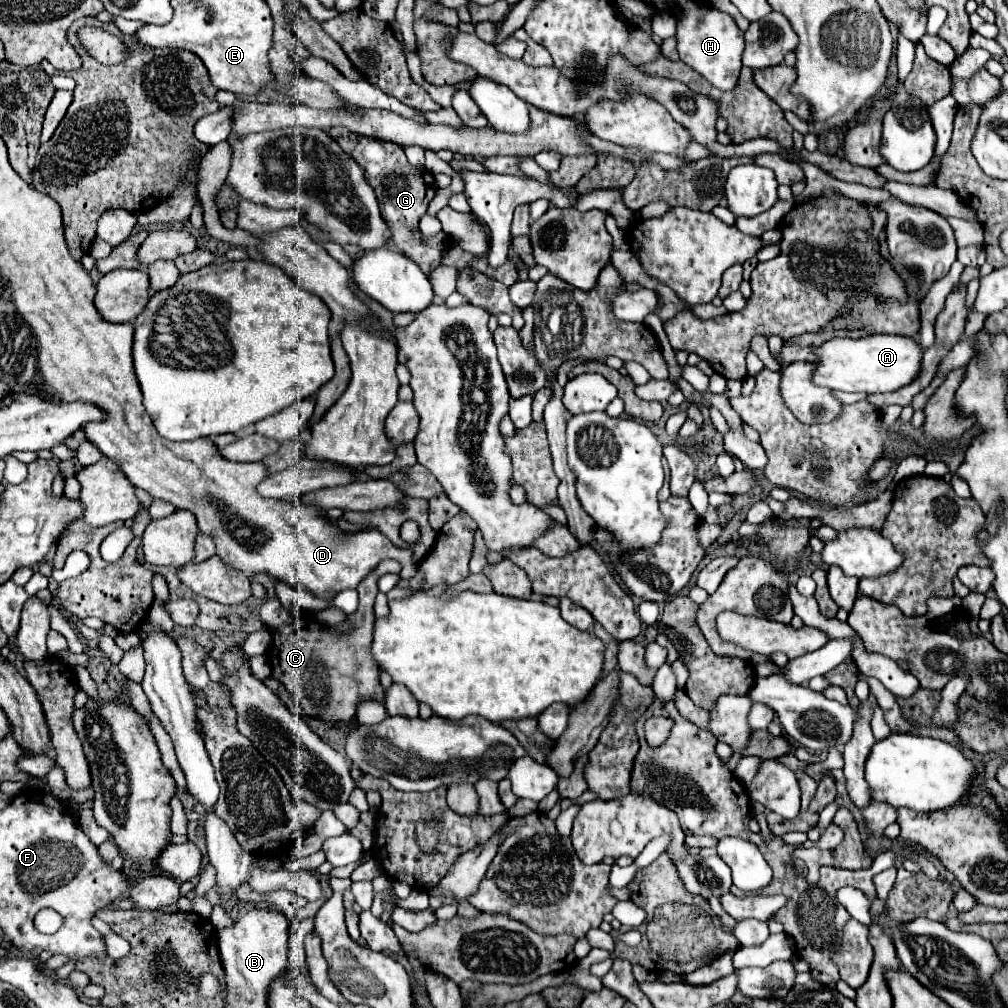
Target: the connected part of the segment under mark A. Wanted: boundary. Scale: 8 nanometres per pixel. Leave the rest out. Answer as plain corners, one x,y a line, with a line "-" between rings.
876,333
862,339
830,339
816,349
816,355
820,359
816,361
814,383
830,387
834,391
864,391
870,395
892,393
910,385
910,381
918,377
922,353
924,349
916,339
902,335

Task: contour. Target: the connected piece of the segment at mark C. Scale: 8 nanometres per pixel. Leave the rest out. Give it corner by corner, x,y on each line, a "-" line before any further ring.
382,561
378,569
374,569
374,573
370,573
358,585
360,605
356,613
348,615
348,621
354,625
350,635
340,635
326,625
318,627
318,631
298,631
294,621
280,629
272,629
272,649
266,653
272,667
272,677
286,685
286,689
300,703
304,715
314,715
324,721
350,721
356,715
360,701
384,701
384,689
378,679
378,665
370,653
376,621
372,607
378,595
378,577
384,573
398,573
400,569
402,565
398,561

